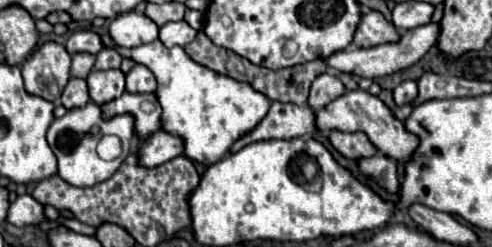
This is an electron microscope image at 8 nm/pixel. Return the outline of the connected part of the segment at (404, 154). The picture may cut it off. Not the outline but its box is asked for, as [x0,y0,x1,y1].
[317,90,419,162]

